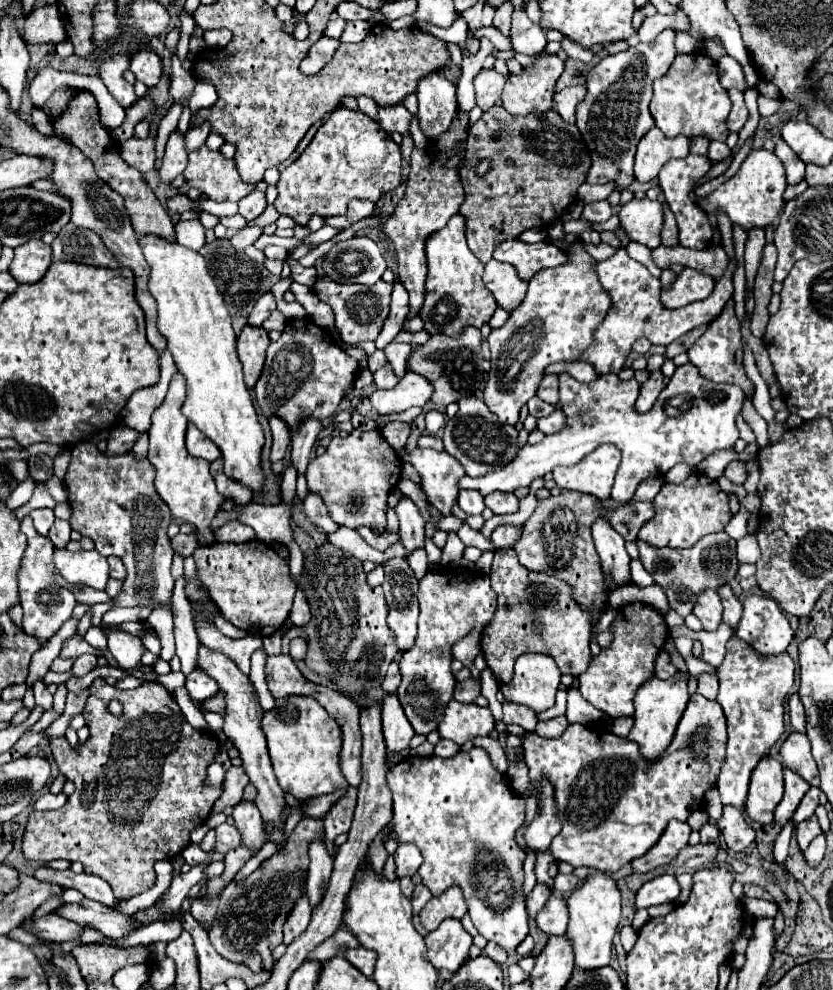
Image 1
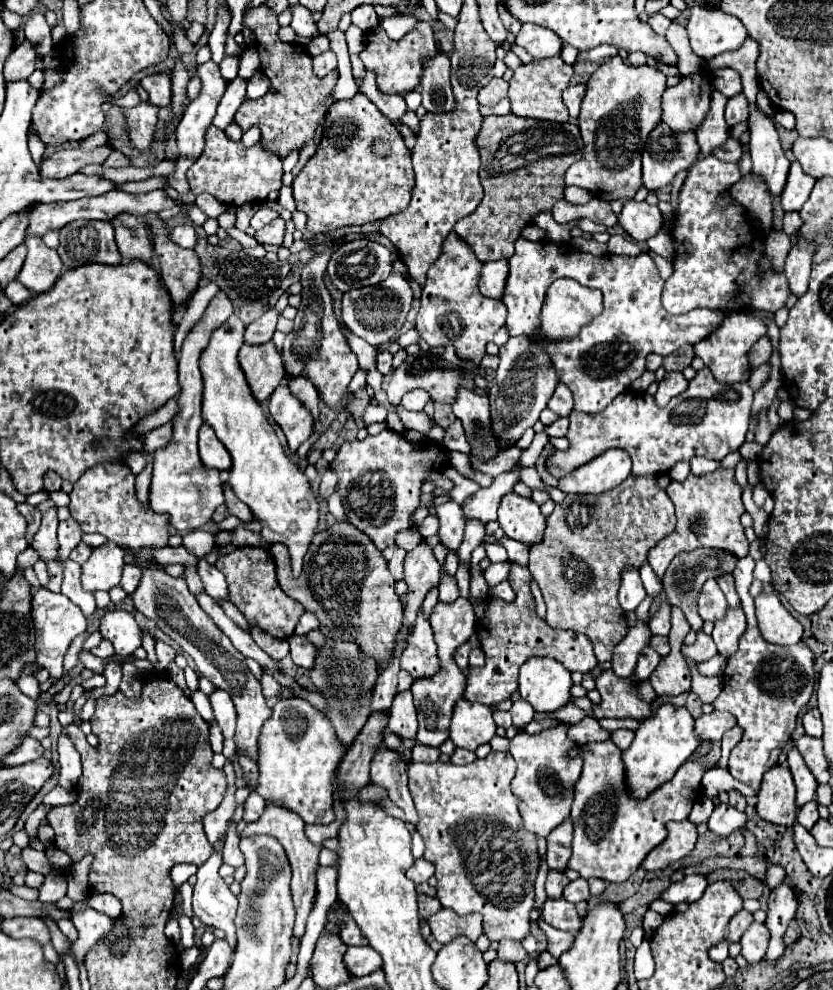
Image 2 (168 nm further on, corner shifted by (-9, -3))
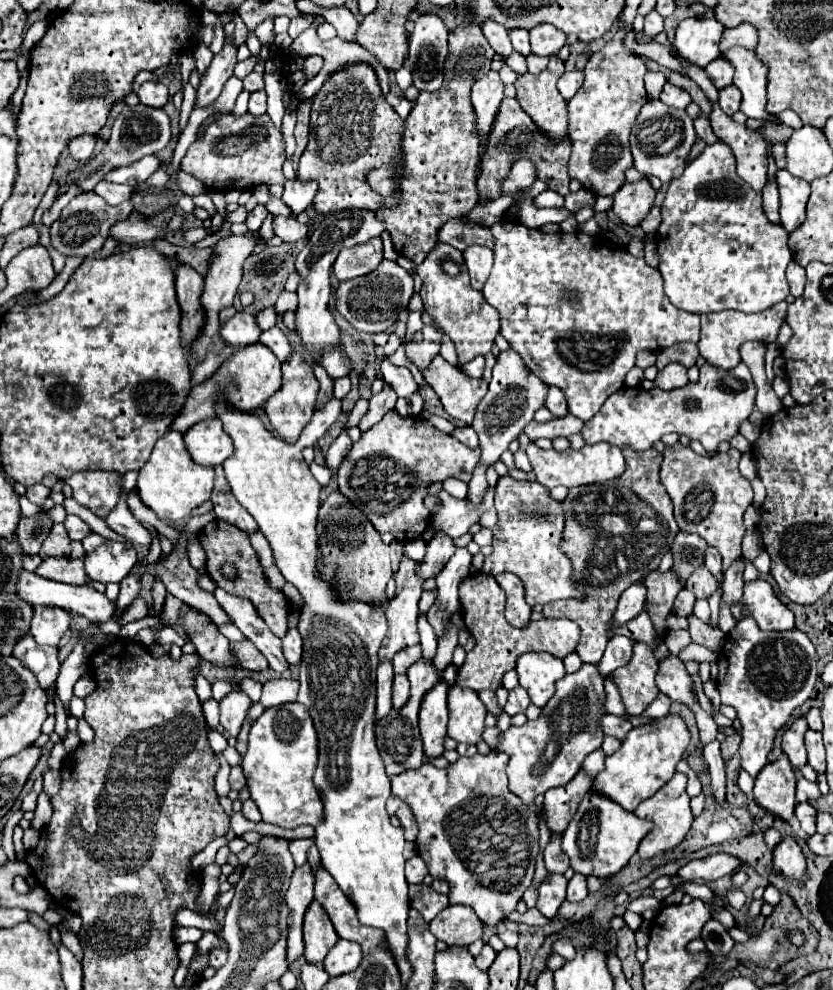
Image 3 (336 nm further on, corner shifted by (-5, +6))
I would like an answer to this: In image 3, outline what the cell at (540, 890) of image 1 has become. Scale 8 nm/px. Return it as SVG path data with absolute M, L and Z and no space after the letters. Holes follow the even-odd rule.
M552 836L544 848L544 862L550 874L564 874L568 870L568 858L560 848L560 836Z

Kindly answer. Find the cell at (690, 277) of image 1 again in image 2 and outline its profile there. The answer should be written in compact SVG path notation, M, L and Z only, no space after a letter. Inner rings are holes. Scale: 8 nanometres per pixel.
M714 155L690 167L678 195L678 211L672 227L674 273L666 281L662 293L662 305L672 315L688 313L698 307L712 311L734 311L748 307L776 313L790 297L784 271L776 271L764 255L763 232L752 225L752 219L743 205L722 199L722 193L728 191L738 179L738 163L720 161Z

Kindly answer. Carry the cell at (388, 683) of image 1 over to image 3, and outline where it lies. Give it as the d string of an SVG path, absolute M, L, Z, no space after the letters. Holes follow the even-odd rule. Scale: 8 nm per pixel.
M416 644L416 646L410 646L408 650L402 650L402 652L398 652L396 656L394 656L394 674L406 674L406 670L408 670L408 666L416 660L416 658L420 658L420 646Z

